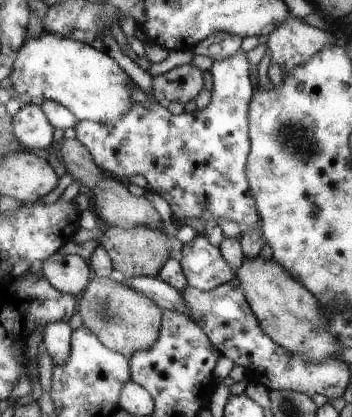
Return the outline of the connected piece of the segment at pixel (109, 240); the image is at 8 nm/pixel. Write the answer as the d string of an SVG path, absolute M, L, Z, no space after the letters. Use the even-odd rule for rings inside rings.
M110 226L101 236L100 246L108 252L114 272L122 273L126 278L135 276L147 276L156 278L160 269L168 262L168 250L166 250L166 236L163 230L154 230L146 226L123 229Z

